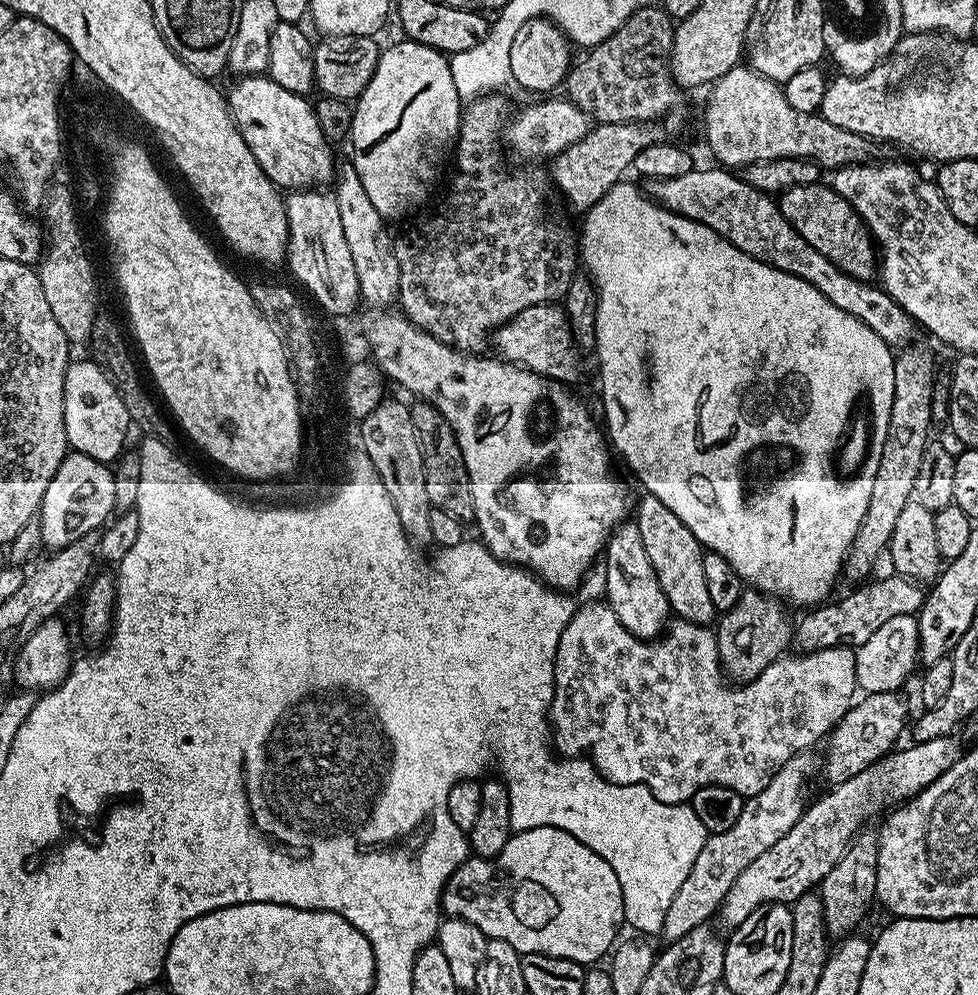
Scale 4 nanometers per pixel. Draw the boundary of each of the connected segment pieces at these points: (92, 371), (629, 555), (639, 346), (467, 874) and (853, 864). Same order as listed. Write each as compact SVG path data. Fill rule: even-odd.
M73 359L66 370L64 417L68 447L73 452L81 452L98 462L111 465L112 460L119 458L120 451L124 448L124 439L128 436L128 411L104 369L95 359L87 359Z
M621 522L612 529L602 553L602 567L603 591L608 592L606 603L614 610L618 622L640 640L657 639L669 623L670 609L662 586L658 586L658 574L654 574L654 566L650 566L650 558L646 558L646 546L642 546L642 534L636 523Z
M621 182L615 184L593 208L587 209L584 220L584 225L579 225L578 228L578 260L582 265L583 271L586 273L589 280L592 282L593 288L596 289L596 349L594 357L600 363L600 400L604 403L604 424L606 429L607 439L610 441L611 447L628 463L628 468L632 472L636 472L636 476L640 479L640 484L644 487L643 491L649 496L658 498L658 502L663 502L665 506L674 514L678 514L678 518L682 518L682 522L686 522L686 526L690 530L690 534L694 534L701 546L707 549L708 552L716 552L718 555L724 556L730 566L734 568L737 574L744 582L747 582L753 589L767 592L781 601L792 604L808 604L804 606L819 606L829 599L828 596L832 592L832 583L842 576L844 567L844 557L848 554L848 547L852 544L854 534L858 534L858 526L862 522L862 518L866 514L866 506L870 503L870 489L874 486L872 478L873 469L868 466L862 467L862 478L851 480L848 484L840 484L840 480L832 480L831 474L826 474L826 466L828 464L828 452L838 452L838 445L841 443L842 437L845 435L845 425L853 419L852 411L848 409L848 404L852 404L852 396L856 396L856 392L867 390L872 396L872 408L876 408L876 440L873 447L876 447L880 441L886 441L888 433L888 423L890 422L890 410L894 402L894 354L886 342L882 342L882 338L878 338L878 334L874 334L874 330L870 330L870 326L866 326L858 318L854 318L854 314L846 314L846 310L838 310L838 306L834 306L834 302L830 302L830 298L826 298L826 294L822 294L814 286L810 286L810 282L806 282L802 278L798 278L794 274L786 274L782 270L778 270L774 266L770 266L766 262L762 262L758 258L754 258L750 254L746 254L742 250L738 250L738 246L731 244L729 240L723 240L718 233L710 230L710 226L706 226L701 220L691 220L682 214L672 212L668 208L663 208L662 205L651 200L644 195L639 187L635 188L632 184ZM867 362L866 366L870 372L864 372L860 376L860 380L851 380L844 371L847 370L848 364L858 364ZM764 440L780 440L780 444L796 444L796 448L800 448L800 452L804 452L804 466L798 470L797 476L788 476L788 480L780 480L780 484L776 484L776 488L770 494L759 496L754 502L744 505L744 496L740 496L740 476L736 469L736 464L740 464L740 456L744 456L744 452L748 452L748 448L752 448L752 444L764 444Z
M538 826L515 833L496 856L471 859L465 864L457 863L452 877L444 884L445 917L470 922L489 940L505 940L521 954L537 952L592 966L595 960L604 960L613 951L616 935L626 924L622 886L618 886L618 874L614 874L610 862L574 838L574 834L554 826Z
M861 830L852 839L851 846L838 858L838 866L826 874L818 886L820 901L824 904L824 925L832 938L843 938L855 933L868 912L868 903L876 900L876 863L880 842L875 831Z

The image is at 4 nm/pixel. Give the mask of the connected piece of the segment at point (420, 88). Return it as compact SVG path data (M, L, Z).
M401 39L401 44L385 47L370 82L362 90L354 104L352 114L352 155L350 161L356 167L363 189L374 204L374 209L385 221L400 220L408 216L419 204L428 200L440 163L453 155L460 135L462 101L458 90L454 90L454 78L450 74L449 57L436 48Z

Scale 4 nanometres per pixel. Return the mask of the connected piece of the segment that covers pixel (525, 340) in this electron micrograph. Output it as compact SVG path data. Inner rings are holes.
M549 302L530 306L522 310L514 318L510 318L494 333L494 348L509 364L519 364L540 376L548 376L552 380L572 382L579 366L578 349L572 338L571 326L567 314L559 303ZM578 356L578 357L576 357Z

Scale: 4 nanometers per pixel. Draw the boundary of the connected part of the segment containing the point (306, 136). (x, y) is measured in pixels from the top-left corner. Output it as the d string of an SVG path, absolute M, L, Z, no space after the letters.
M267 74L242 76L235 82L237 84L226 92L228 109L232 111L242 138L246 138L246 146L250 146L250 154L258 158L258 166L262 166L273 184L281 190L312 190L317 185L327 185L324 183L333 179L338 160L332 157L333 145L322 134L322 126L318 126L315 107L311 103L307 104L309 101L305 97L282 90L282 86L278 86L278 82L274 82Z

